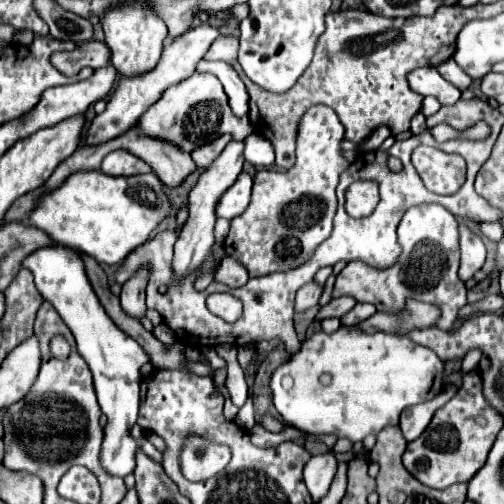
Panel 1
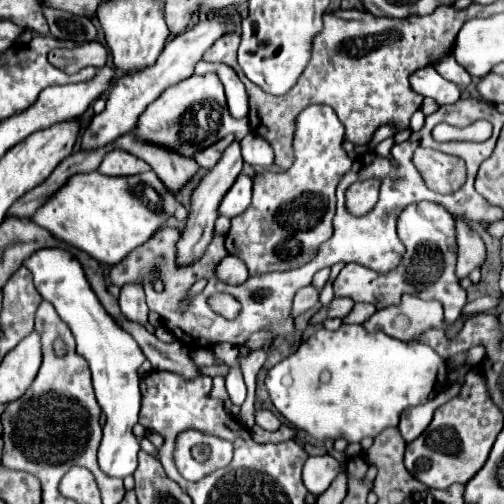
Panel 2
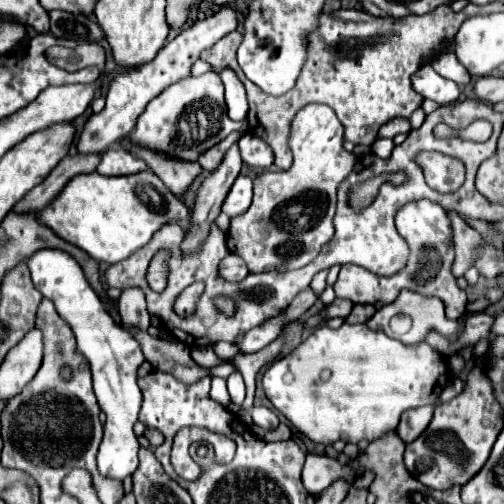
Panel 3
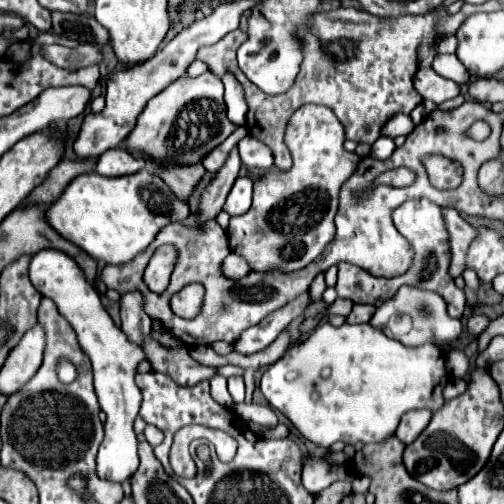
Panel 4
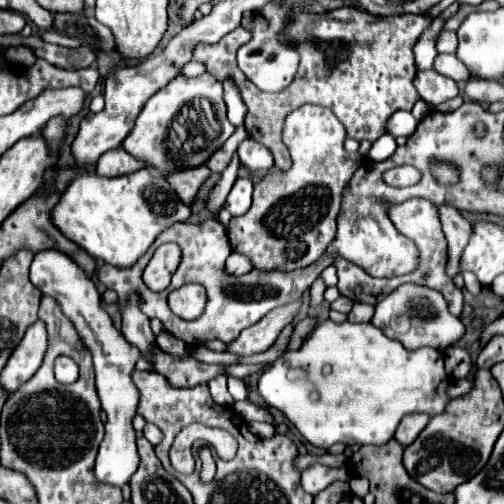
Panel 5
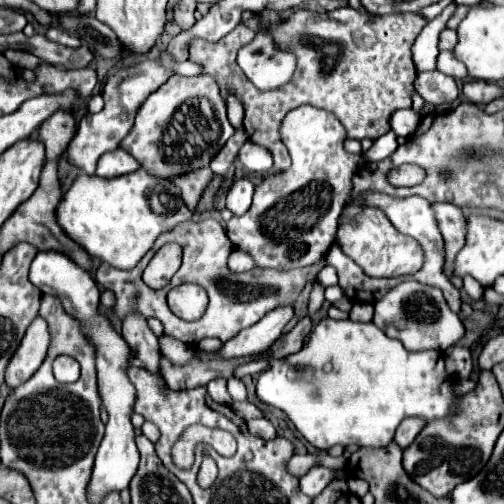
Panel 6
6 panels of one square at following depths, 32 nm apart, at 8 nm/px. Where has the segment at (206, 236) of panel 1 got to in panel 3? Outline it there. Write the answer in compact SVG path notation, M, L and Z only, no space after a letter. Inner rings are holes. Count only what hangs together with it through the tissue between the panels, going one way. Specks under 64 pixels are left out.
M234 144L224 156L224 164L220 164L220 168L216 168L216 172L212 172L204 180L202 188L198 190L196 208L192 210L190 234L188 234L188 240L184 240L186 252L200 248L204 234L208 234L208 224L212 224L216 220L216 216L220 214L220 208L222 208L234 180L238 178L240 168L242 168L242 160L240 160L238 146Z

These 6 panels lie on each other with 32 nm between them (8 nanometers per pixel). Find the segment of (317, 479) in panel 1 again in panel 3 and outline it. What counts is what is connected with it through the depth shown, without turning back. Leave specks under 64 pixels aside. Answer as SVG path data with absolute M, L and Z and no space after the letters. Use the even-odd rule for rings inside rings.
M308 456L304 470L302 470L302 482L304 488L310 494L320 494L326 490L334 480L346 478L348 482L352 480L352 470L348 466L342 466L338 460L330 456Z

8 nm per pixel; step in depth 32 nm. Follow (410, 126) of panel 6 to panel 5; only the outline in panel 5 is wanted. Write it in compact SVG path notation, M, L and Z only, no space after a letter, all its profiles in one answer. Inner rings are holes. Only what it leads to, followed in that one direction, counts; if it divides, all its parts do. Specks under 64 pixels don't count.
M408 110L394 112L394 116L388 120L388 132L394 136L410 136L418 126L418 120Z

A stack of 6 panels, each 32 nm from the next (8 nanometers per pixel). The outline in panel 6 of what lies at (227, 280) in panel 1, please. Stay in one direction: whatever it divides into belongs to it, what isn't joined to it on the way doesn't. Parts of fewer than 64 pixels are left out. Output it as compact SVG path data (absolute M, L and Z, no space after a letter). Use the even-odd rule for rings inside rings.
M236 248L232 254L230 254L228 266L232 266L234 270L254 270L254 268L256 268L254 258L252 258L248 252L238 250L238 248Z

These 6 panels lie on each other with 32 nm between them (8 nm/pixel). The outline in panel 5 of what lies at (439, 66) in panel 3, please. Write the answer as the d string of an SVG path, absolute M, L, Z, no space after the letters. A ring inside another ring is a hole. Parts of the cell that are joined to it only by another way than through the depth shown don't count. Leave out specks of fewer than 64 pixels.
M438 54L436 62L434 62L434 68L440 74L444 74L444 76L456 80L456 82L464 82L464 80L470 78L468 68L454 54Z

